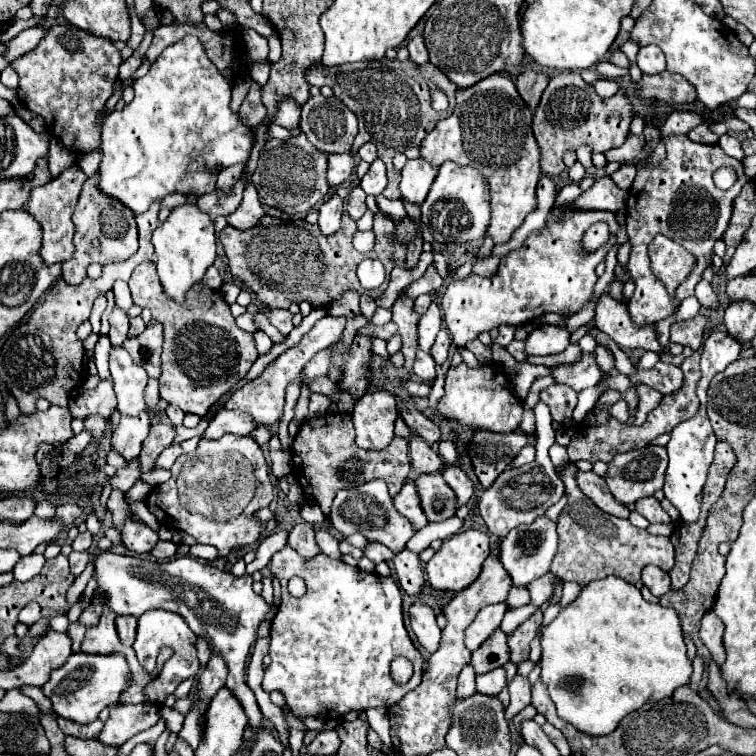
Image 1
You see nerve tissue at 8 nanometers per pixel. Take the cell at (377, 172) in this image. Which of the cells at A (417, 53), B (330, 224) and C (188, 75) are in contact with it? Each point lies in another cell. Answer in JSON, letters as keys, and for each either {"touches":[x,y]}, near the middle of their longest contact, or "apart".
{"A":"apart","B":"apart","C":"apart"}

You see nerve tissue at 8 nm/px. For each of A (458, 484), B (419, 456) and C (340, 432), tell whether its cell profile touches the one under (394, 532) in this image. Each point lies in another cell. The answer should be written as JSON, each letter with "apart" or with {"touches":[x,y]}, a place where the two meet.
{"A":"apart","B":"apart","C":{"touches":[359,485]}}

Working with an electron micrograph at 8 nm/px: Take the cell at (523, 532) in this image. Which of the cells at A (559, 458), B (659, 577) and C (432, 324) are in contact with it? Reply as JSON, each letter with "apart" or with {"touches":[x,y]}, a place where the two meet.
{"A":"apart","B":"apart","C":"apart"}

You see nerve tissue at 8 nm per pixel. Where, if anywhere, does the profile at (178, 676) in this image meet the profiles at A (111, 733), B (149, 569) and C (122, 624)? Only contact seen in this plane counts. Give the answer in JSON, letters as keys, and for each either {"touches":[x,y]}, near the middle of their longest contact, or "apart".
{"A":{"touches":[154,702]},"B":{"touches":[176,613]},"C":{"touches":[135,632]}}

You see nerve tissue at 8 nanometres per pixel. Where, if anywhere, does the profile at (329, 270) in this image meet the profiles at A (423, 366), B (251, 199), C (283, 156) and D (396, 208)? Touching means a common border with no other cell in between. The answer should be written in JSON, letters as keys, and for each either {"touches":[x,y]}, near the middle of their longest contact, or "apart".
{"A":"apart","B":{"touches":[246,229]},"C":{"touches":[297,214]},"D":{"touches":[387,215]}}

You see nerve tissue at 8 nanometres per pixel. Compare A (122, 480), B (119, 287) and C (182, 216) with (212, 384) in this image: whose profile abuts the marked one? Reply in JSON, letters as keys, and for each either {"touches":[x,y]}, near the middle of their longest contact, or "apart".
{"A":"apart","B":{"touches":[130,292]},"C":{"touches":[164,288]}}

